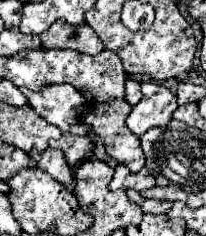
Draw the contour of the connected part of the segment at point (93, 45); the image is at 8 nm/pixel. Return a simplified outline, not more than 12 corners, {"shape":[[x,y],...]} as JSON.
{"shape":[[59,19],[39,37],[43,49],[99,53],[87,23]]}

